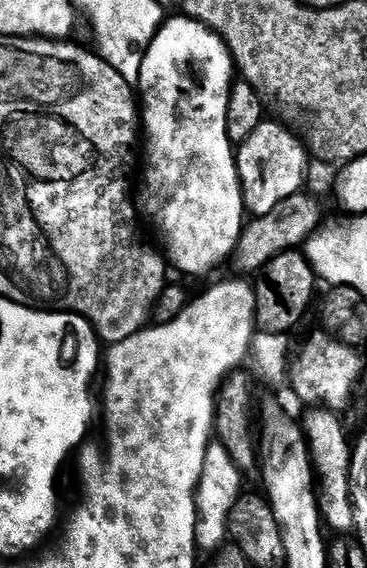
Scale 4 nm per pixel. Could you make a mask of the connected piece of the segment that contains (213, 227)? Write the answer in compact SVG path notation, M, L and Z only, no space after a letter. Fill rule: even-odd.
M177 16L174 20L171 20L171 18L166 19L145 56L147 76L148 80L149 78L150 80L149 97L143 100L143 128L147 133L147 160L149 152L150 164L149 169L147 169L147 164L143 172L143 180L145 176L145 189L143 189L142 192L140 189L139 200L143 205L144 215L146 212L146 214L161 227L161 232L165 235L165 244L169 247L167 256L171 261L172 267L176 269L176 271L178 268L179 271L186 272L189 276L205 276L208 272L215 271L236 248L238 251L239 245L243 240L243 233L247 228L247 221L245 222L247 207L241 169L238 167L238 153L235 151L235 143L232 137L229 136L230 93L233 91L235 85L235 77L233 78L233 70L235 72L234 58L232 53L229 52L228 45L222 40L221 36L210 29L208 25L201 23L200 20L190 18L189 16L188 18L185 16Z

